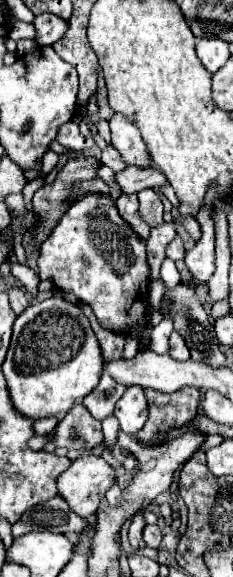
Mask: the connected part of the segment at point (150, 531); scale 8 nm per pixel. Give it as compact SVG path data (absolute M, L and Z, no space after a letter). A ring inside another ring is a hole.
M148 524L146 528L144 528L144 542L146 542L146 546L150 546L150 548L158 548L160 546L160 542L162 542L162 532L160 532L160 528L156 526L156 524Z

